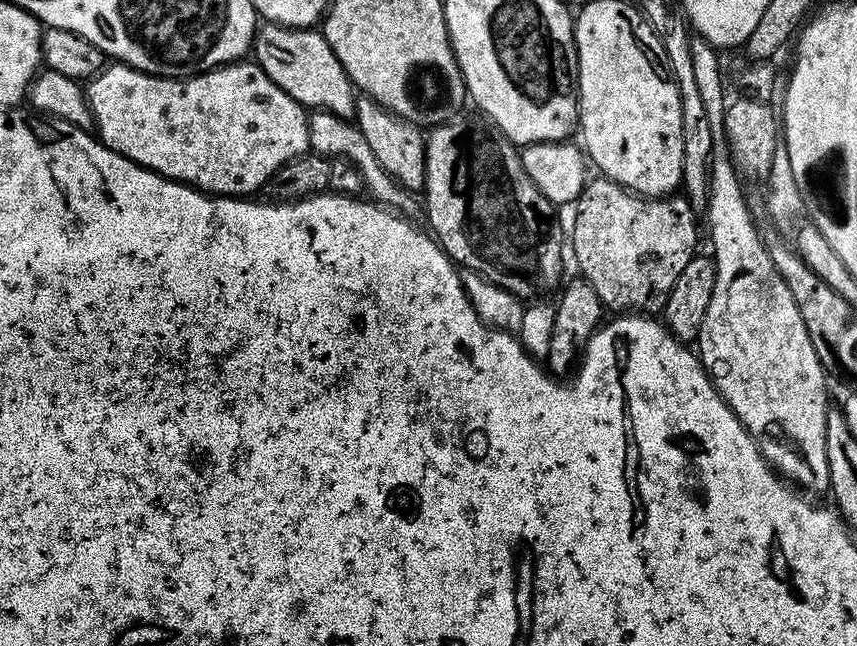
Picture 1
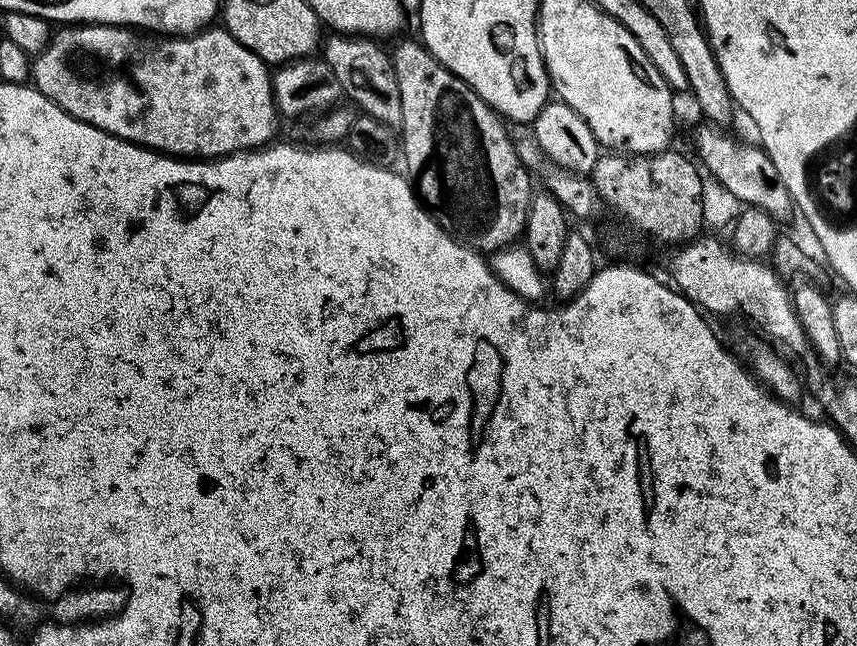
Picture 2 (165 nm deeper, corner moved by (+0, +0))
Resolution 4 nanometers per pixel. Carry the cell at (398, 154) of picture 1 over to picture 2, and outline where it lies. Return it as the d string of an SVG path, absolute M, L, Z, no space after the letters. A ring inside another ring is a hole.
M332 34L323 41L322 59L328 63L330 70L334 70L334 78L338 78L341 93L349 96L351 103L365 116L372 116L375 120L389 126L400 123L402 114L402 94L398 90L398 78L394 74L391 55L379 48L375 39L366 36L350 36L347 34Z

